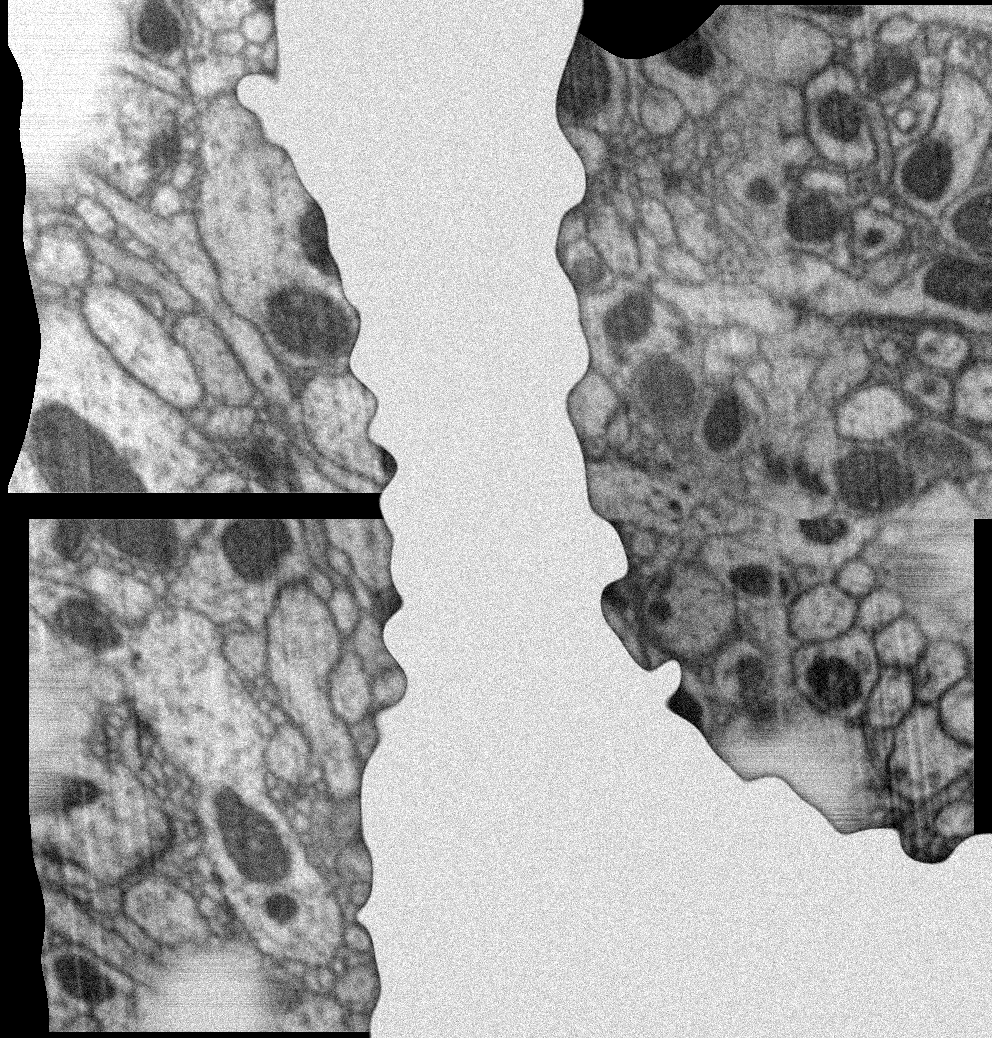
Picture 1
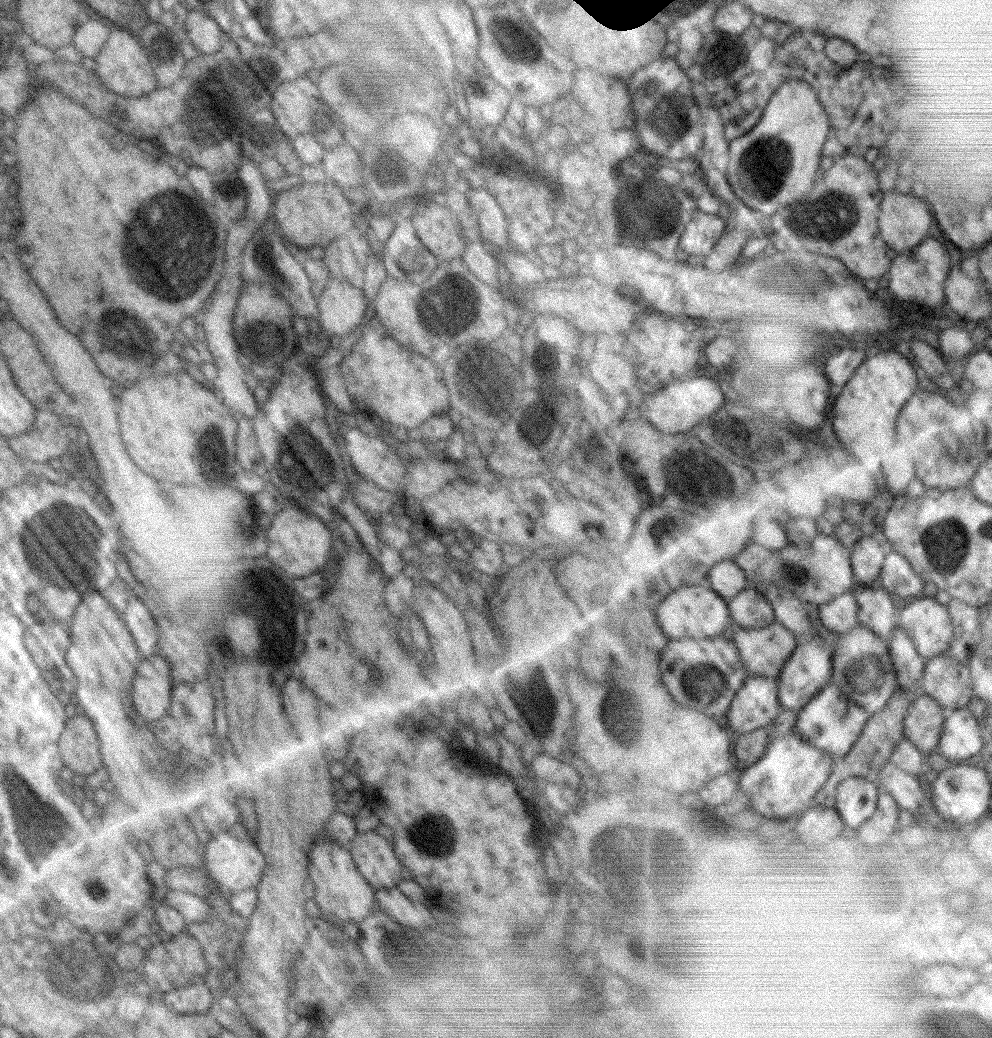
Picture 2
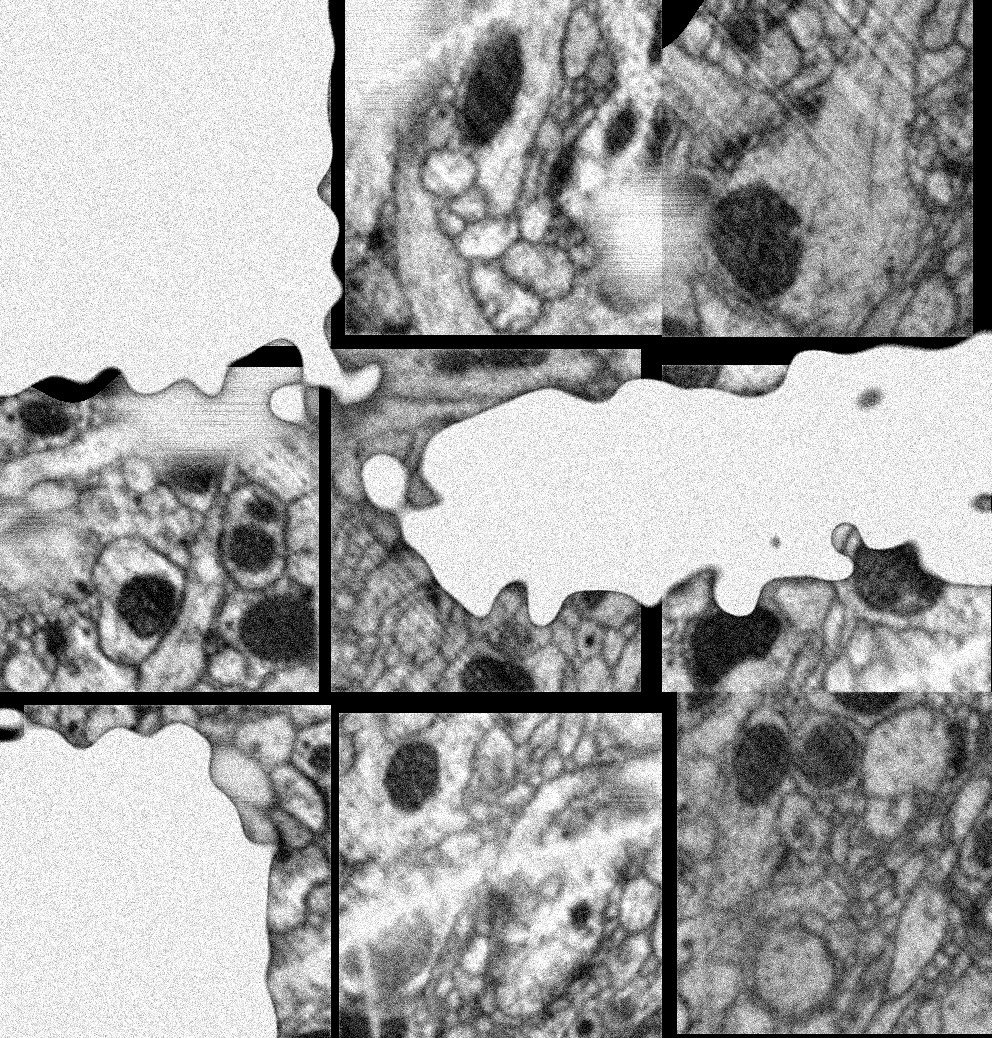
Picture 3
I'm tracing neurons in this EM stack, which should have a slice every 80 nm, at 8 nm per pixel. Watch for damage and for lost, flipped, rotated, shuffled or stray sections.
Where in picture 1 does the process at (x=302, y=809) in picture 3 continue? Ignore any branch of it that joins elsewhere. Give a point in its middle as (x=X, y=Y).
(x=895, y=697)

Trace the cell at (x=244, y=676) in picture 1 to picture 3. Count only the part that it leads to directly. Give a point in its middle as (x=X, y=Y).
(x=919, y=659)

